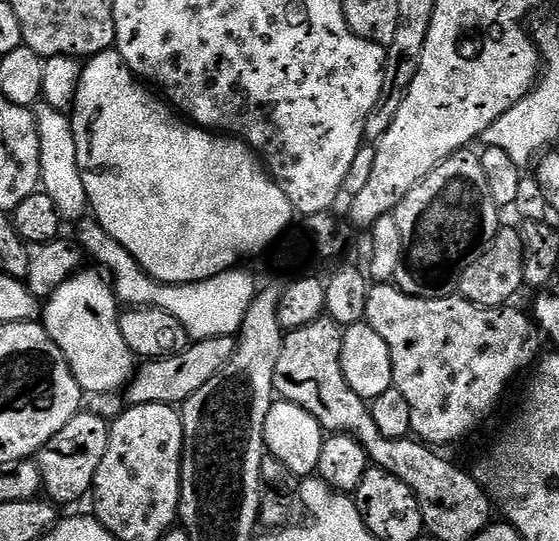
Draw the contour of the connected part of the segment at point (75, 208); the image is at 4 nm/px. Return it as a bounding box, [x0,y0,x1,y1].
[32,102,90,221]

